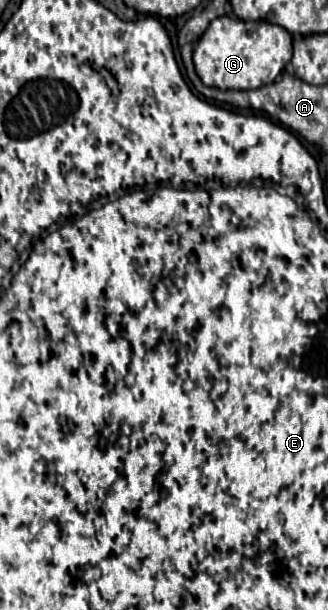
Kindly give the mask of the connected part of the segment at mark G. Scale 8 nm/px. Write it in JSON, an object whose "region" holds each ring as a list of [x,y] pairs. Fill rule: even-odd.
{"region":[[[229,16],[215,18],[193,50],[197,76],[205,86],[219,90],[255,90],[271,84],[293,56],[293,39],[285,28],[271,22],[245,22]]]}

